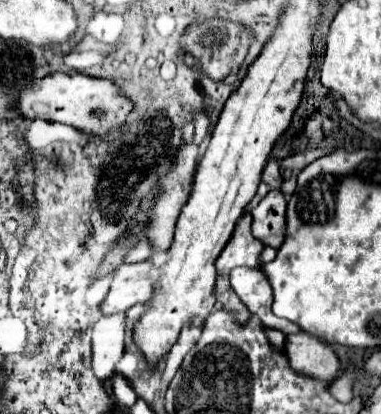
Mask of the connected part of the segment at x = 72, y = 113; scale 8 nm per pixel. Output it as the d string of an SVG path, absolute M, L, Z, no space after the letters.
M53 73L43 79L35 79L29 87L19 91L19 113L23 117L59 121L91 135L105 135L109 129L125 123L129 111L131 103L111 81L89 75Z

